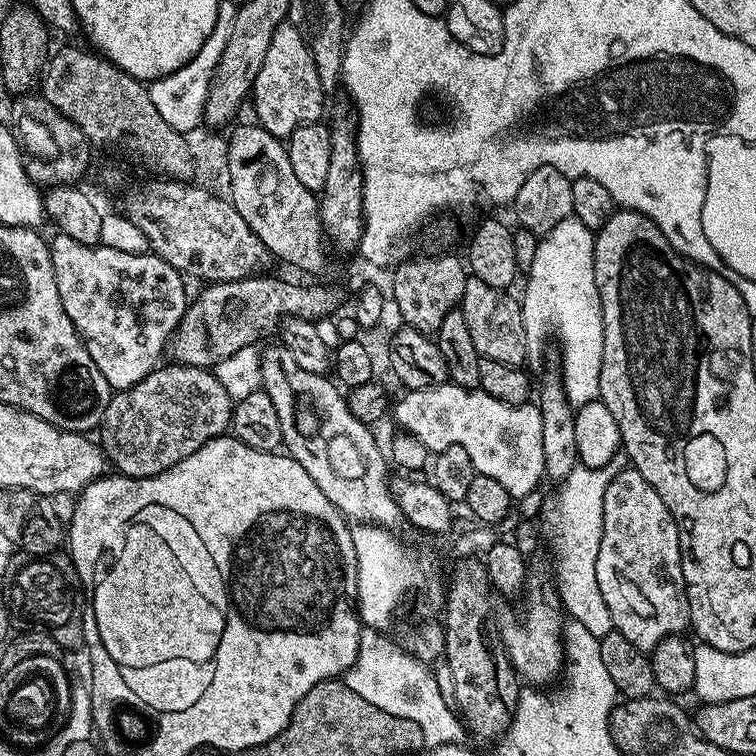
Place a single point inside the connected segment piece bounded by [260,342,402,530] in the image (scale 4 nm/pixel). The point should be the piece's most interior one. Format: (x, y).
(340, 453)

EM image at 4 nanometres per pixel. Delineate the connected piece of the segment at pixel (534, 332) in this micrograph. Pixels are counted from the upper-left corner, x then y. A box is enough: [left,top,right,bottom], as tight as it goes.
[522,216,604,406]

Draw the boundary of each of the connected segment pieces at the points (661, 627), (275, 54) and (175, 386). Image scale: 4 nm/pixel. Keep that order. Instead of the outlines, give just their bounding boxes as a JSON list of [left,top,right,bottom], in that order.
[[596,466,689,653],[250,22,326,138],[98,363,234,476]]

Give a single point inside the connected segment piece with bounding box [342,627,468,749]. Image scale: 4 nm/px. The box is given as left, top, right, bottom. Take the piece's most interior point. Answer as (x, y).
(395, 680)

